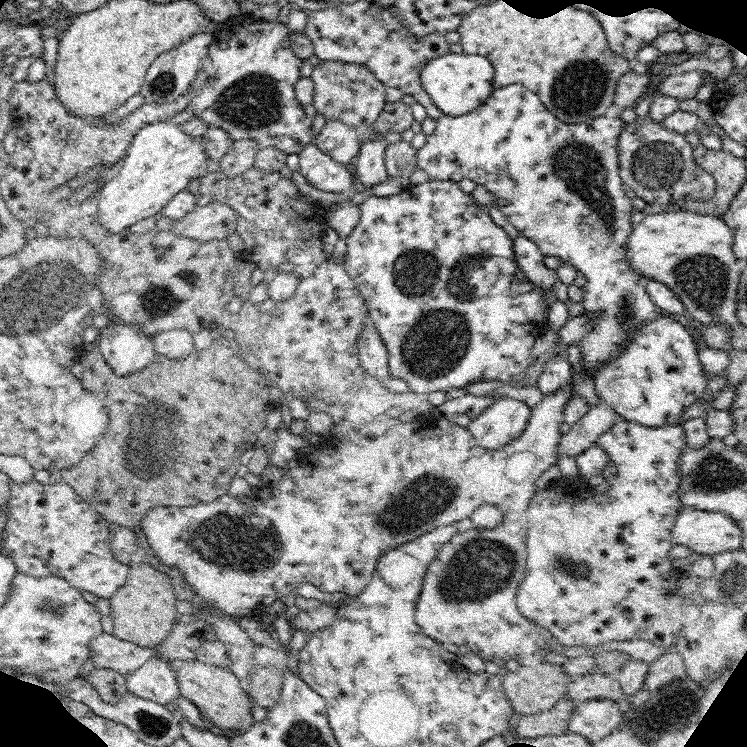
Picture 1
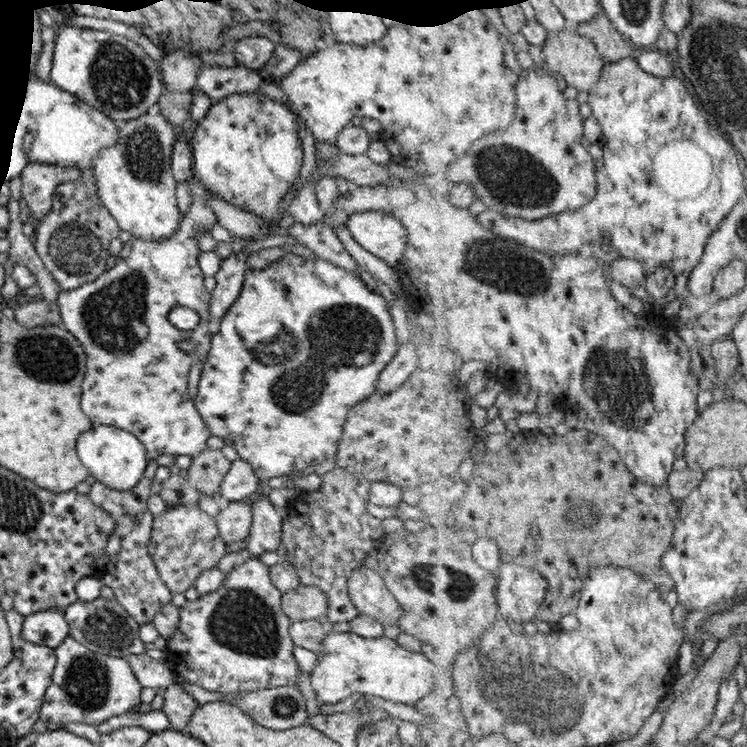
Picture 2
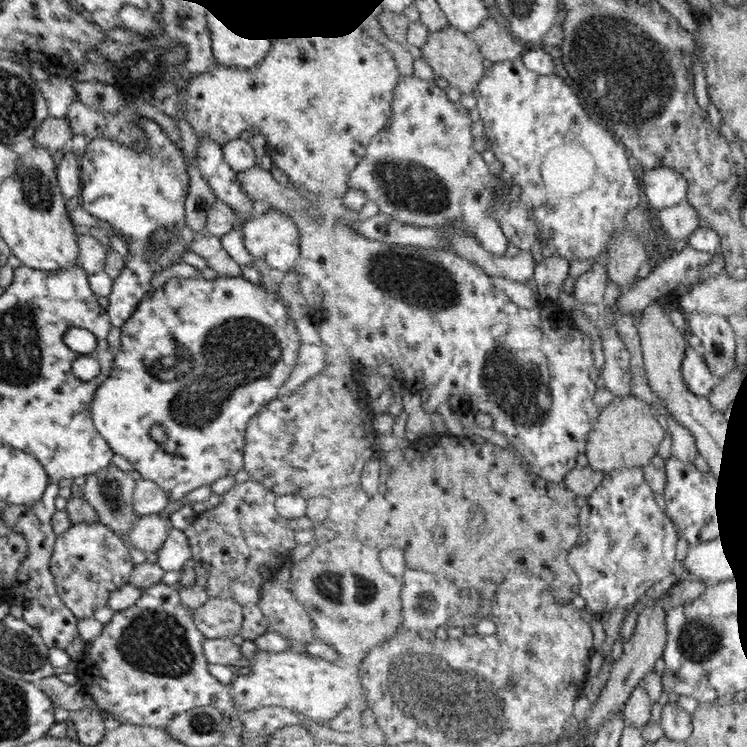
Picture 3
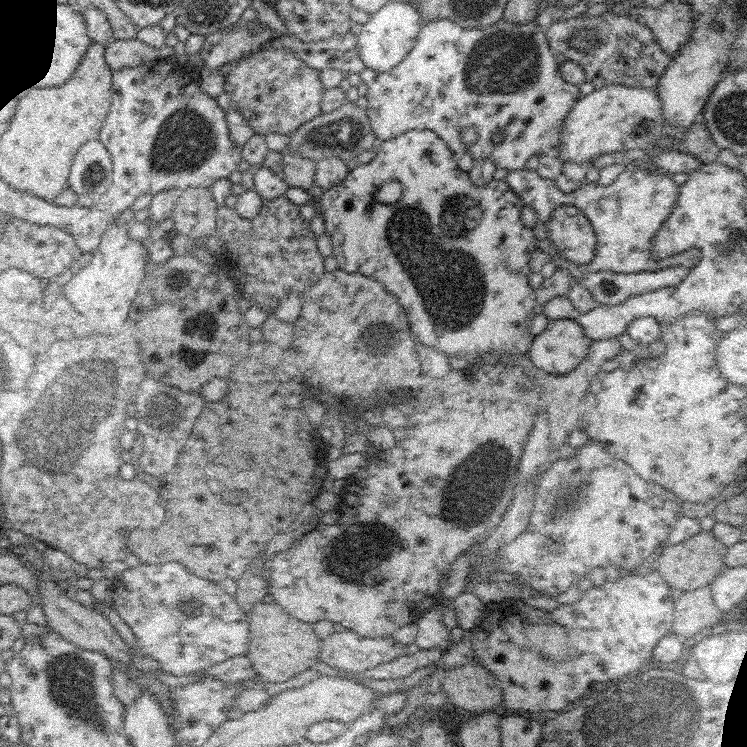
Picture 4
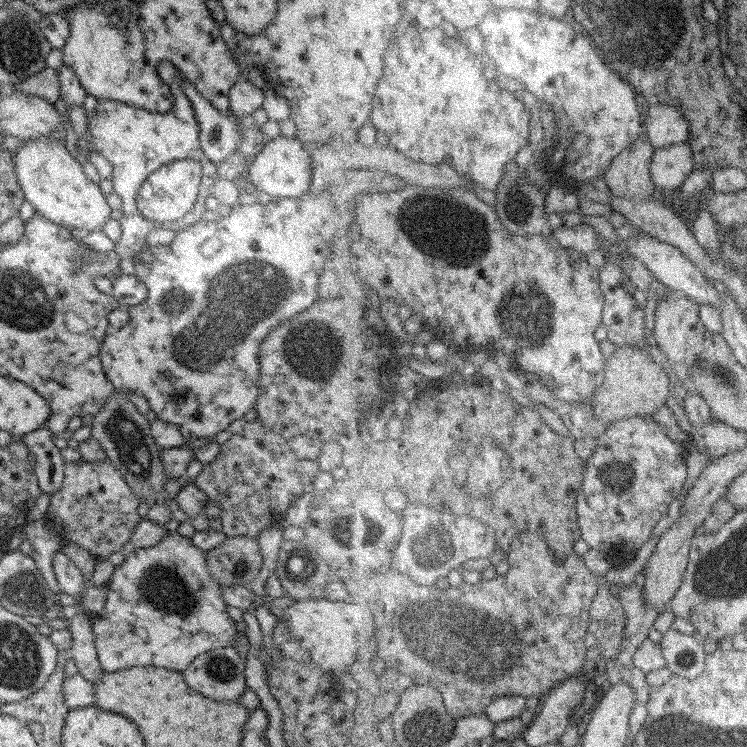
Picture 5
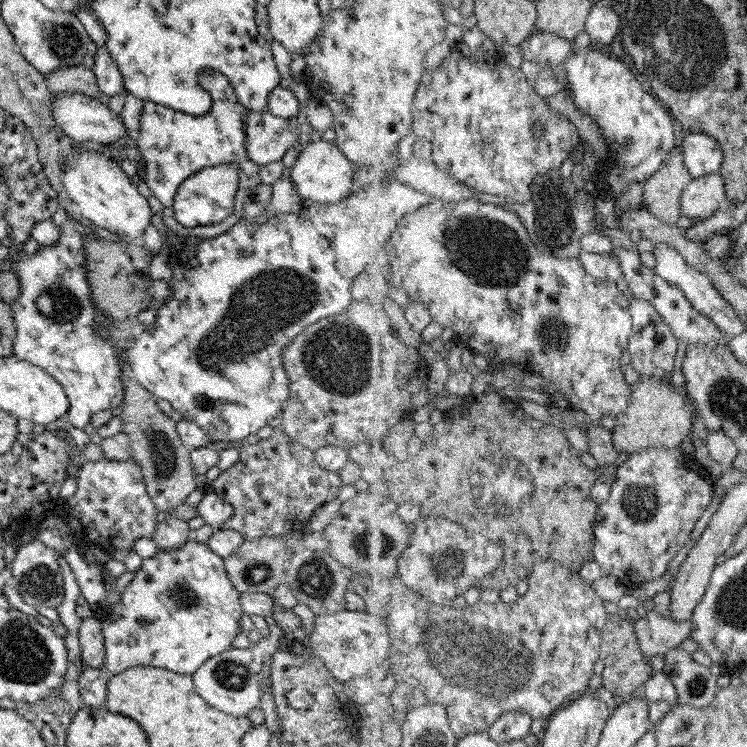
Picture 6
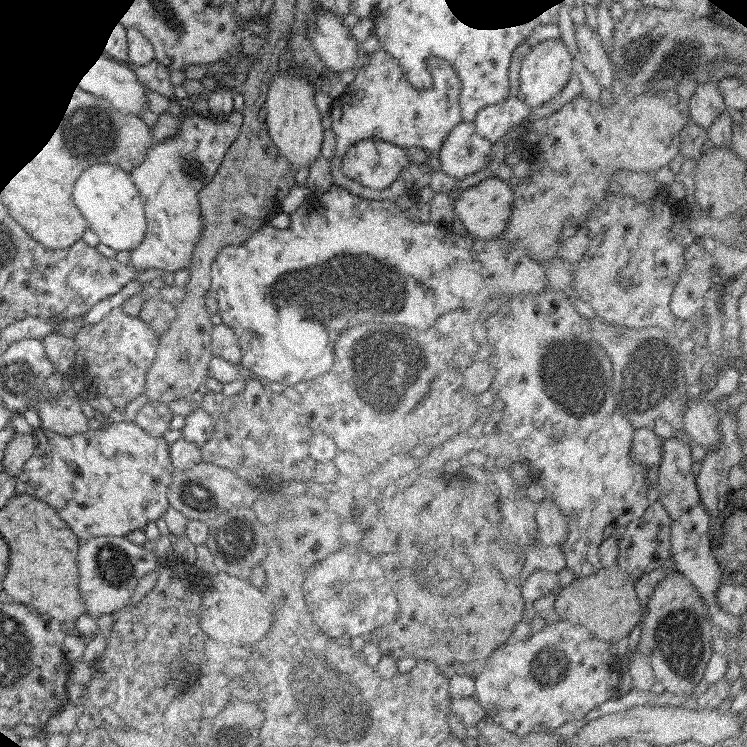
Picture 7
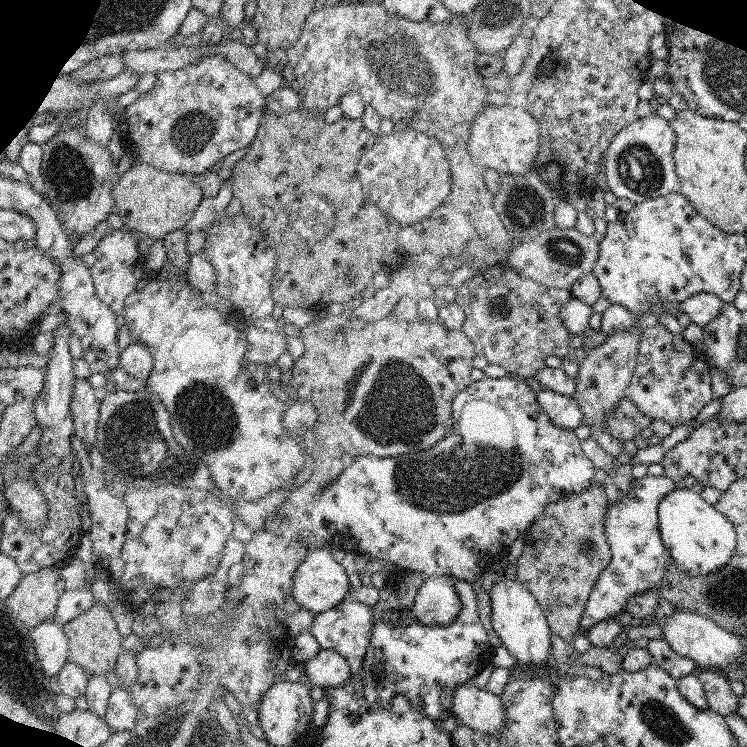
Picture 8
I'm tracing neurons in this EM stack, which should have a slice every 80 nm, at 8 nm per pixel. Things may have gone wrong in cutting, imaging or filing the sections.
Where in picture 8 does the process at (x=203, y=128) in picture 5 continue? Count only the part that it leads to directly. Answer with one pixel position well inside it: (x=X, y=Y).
(x=346, y=629)

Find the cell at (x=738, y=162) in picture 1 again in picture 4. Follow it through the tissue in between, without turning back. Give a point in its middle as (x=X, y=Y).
(x=672, y=22)

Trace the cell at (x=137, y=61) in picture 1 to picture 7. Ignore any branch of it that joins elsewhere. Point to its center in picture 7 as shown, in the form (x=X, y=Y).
(x=42, y=572)

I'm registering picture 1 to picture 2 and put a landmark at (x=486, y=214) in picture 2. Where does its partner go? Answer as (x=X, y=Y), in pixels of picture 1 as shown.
(x=459, y=528)

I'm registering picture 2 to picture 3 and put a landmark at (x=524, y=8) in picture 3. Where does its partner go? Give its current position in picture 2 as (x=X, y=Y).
(x=643, y=8)

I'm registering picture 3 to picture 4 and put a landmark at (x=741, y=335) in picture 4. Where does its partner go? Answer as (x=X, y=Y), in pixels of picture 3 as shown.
(x=220, y=59)

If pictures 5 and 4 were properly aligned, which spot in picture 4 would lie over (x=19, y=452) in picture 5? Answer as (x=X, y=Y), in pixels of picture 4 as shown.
(x=348, y=30)

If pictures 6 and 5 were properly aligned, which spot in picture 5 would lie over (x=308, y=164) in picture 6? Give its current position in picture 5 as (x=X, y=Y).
(x=270, y=156)

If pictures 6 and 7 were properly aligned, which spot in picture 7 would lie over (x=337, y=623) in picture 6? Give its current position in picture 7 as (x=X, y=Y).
(x=230, y=584)

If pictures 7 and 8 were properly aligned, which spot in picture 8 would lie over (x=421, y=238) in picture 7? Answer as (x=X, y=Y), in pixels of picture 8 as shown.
(x=381, y=539)

